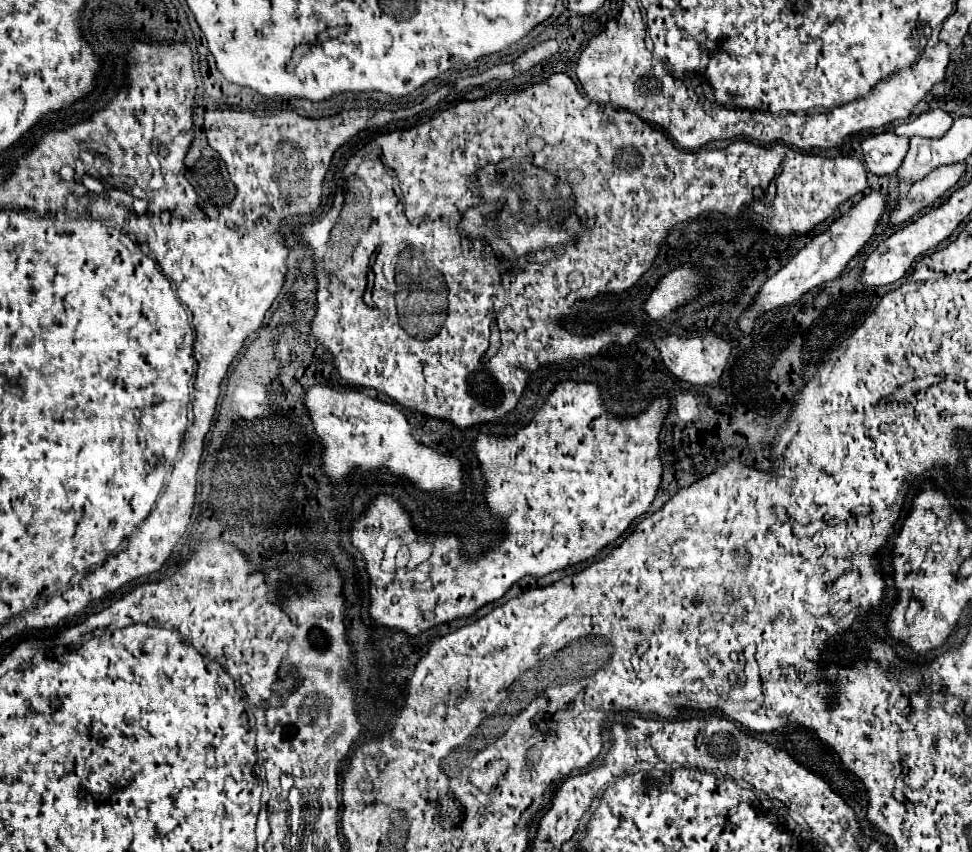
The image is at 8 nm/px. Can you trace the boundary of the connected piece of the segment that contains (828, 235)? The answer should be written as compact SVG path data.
M873 191L869 195L865 195L847 215L843 215L841 219L837 219L827 231L819 233L809 245L805 245L783 269L779 269L759 291L757 299L753 301L751 309L747 309L747 313L741 315L739 319L739 327L743 333L751 333L755 319L769 309L779 309L783 305L795 303L797 299L801 299L807 291L811 291L817 285L823 285L831 279L835 279L843 267L861 251L861 247L869 241L869 237L875 233L877 221L887 213L889 203L887 199Z

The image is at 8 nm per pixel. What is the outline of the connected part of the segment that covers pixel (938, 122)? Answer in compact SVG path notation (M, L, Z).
M935 109L935 111L927 111L927 113L921 113L915 121L911 123L901 123L897 129L895 129L895 135L901 135L901 137L913 137L913 135L919 135L919 137L929 137L929 139L937 139L941 135L945 135L945 131L949 131L953 119L941 111L941 109Z

